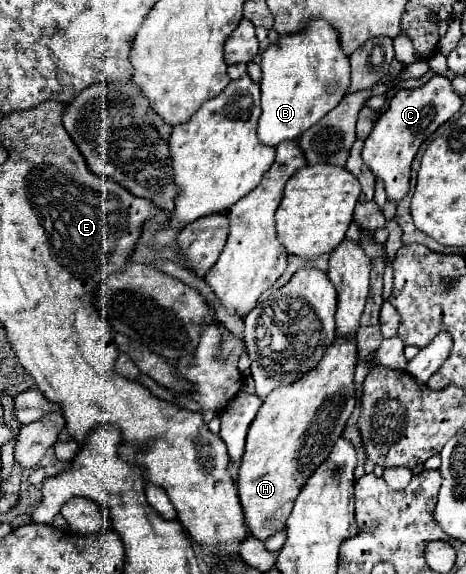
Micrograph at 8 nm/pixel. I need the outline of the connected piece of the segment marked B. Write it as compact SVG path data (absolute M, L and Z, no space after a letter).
M311 21L311 29L307 29L307 33L295 33L291 37L279 39L275 45L269 45L267 51L263 53L261 71L263 71L261 79L263 113L259 117L257 137L263 145L271 147L277 147L283 141L293 141L309 127L319 123L343 99L349 85L349 59L339 49L339 39L335 37L335 31L331 31L327 21Z

